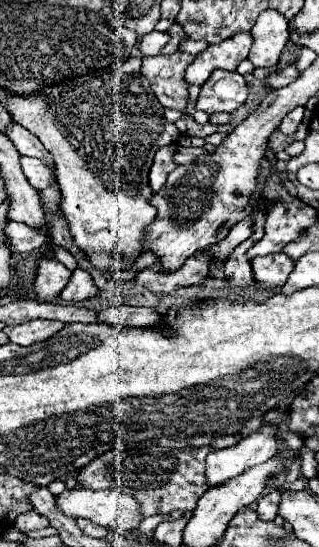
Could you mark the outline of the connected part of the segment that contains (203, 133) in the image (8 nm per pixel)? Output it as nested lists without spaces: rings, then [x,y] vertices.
[[[183,116],[181,120],[177,120],[175,122],[175,126],[179,128],[179,132],[181,134],[185,134],[185,136],[199,136],[199,138],[207,138],[209,134],[213,134],[213,132],[225,132],[225,134],[229,134],[231,130],[233,130],[233,126],[231,124],[225,124],[225,126],[213,126],[213,124],[197,124],[193,118],[189,118],[189,116]]]

